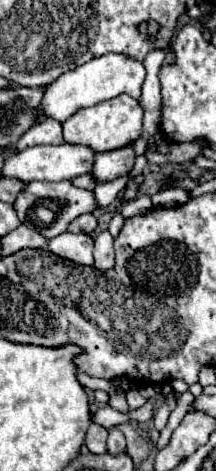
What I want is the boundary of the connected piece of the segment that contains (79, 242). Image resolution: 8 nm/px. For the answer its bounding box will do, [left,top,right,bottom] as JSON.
[47,233,93,265]

